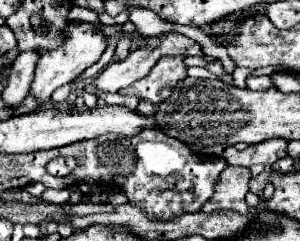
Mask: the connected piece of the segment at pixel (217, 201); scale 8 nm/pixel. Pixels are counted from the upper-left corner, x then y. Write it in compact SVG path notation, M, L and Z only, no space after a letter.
M227 166L219 180L215 182L213 196L203 204L203 212L215 210L233 210L239 214L247 214L249 208L245 204L245 194L249 192L251 170L241 166Z

